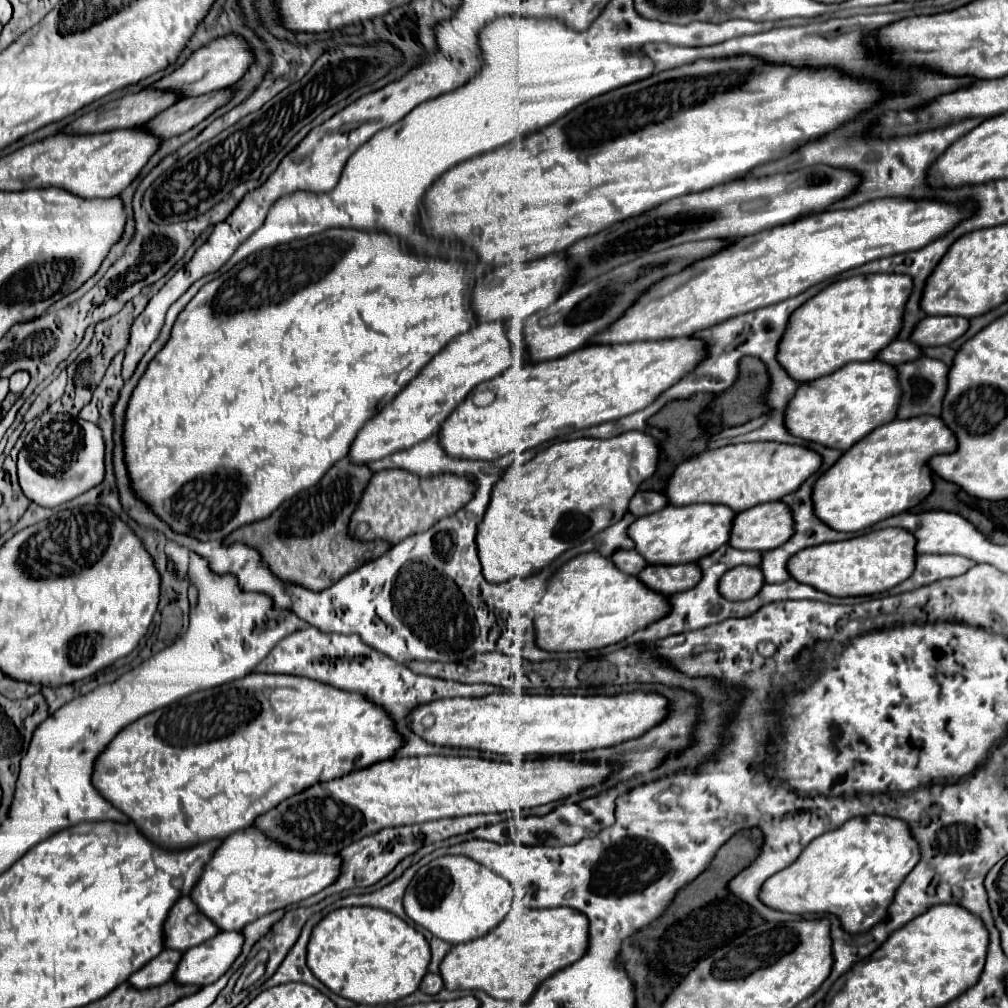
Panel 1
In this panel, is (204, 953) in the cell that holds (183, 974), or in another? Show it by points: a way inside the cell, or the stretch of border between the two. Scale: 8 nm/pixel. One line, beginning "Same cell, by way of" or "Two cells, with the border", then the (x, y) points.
Same cell, by way of (190, 974), (190, 964)

